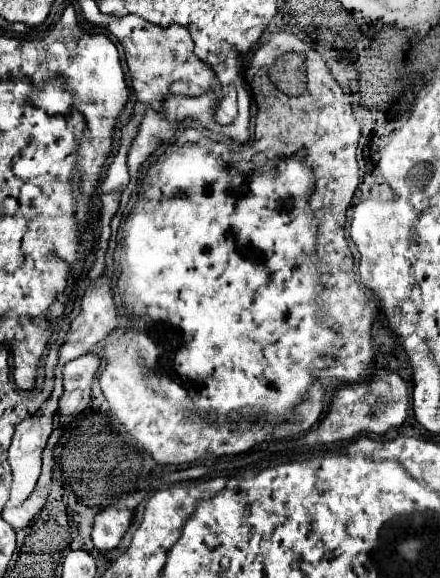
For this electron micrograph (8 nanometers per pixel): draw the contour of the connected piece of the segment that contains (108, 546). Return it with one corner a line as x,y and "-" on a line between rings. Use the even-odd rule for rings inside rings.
128,496
118,500
118,504
112,504
102,512
98,512
98,516
94,518
94,530
92,530
92,542
96,550
108,552
120,544
122,536
126,534
132,522
132,516
134,516
132,510
136,506
138,506
138,500
134,496

